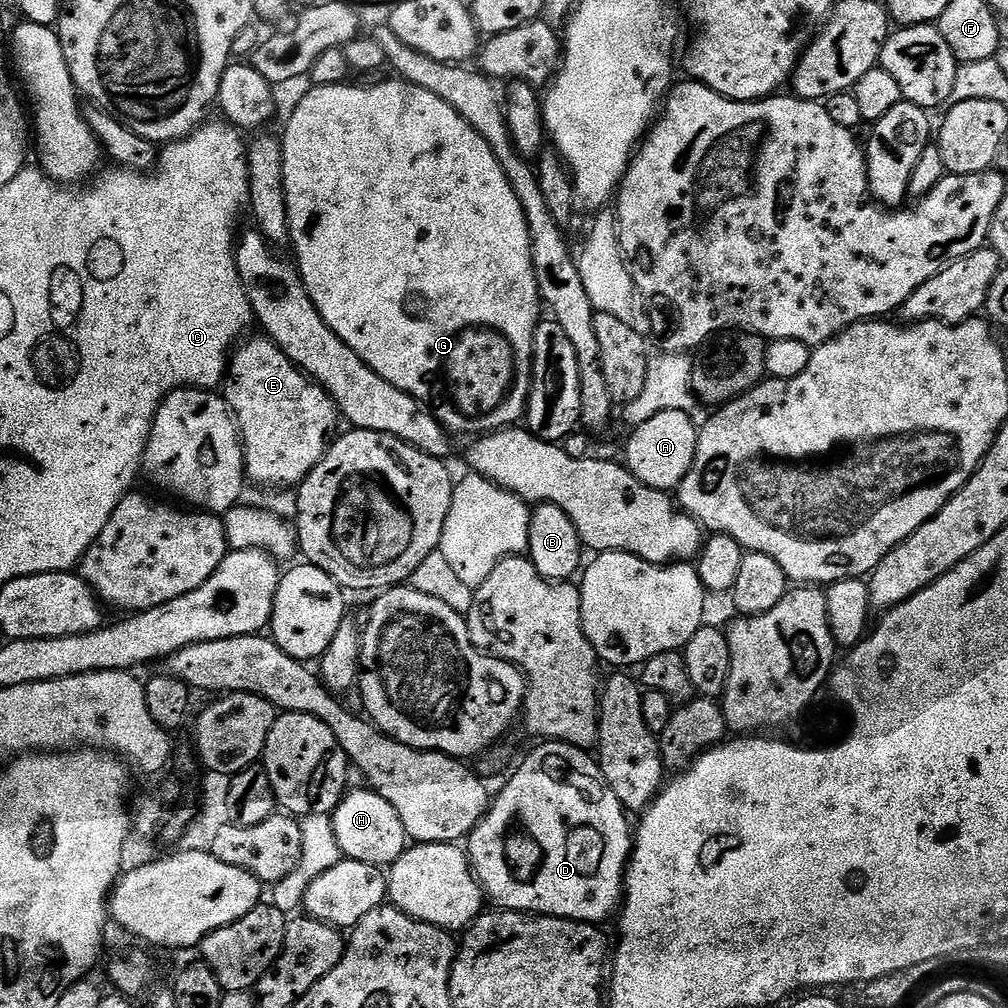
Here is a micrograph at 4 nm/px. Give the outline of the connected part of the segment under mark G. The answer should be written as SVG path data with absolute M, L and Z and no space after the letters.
M399 78L391 79L386 81L385 84L372 84L369 88L351 88L351 83L348 82L343 84L322 84L313 87L311 89L313 92L306 93L297 102L296 109L293 110L292 117L288 120L288 125L285 126L284 132L282 131L288 238L290 248L296 251L294 263L302 278L305 290L310 294L314 306L320 311L320 317L326 322L326 326L330 326L330 330L334 330L334 334L338 334L338 338L342 338L342 342L346 342L346 346L350 346L350 350L354 350L354 354L358 354L358 358L362 358L362 362L366 362L366 366L370 366L370 370L374 370L374 374L386 378L386 382L390 382L390 386L398 386L398 390L410 394L419 404L429 408L440 425L457 437L460 435L468 436L467 438L475 438L489 432L499 432L502 428L519 425L525 419L528 410L528 391L532 385L534 334L536 333L537 324L542 319L542 301L540 291L538 290L538 282L534 278L526 214L522 214L522 202L518 202L518 194L514 194L514 190L510 186L510 182L494 154L494 150L490 150L490 146L482 138L482 134L478 134L478 130L474 130L474 126L470 126L470 122L466 122L466 118L462 118L458 114L458 110L454 110L446 102L442 102L442 98L438 98L438 94L430 94L430 90L422 90L413 84L406 84Z

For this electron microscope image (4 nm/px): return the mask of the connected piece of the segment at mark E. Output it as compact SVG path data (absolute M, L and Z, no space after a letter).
M263 334L255 335L249 335L231 353L222 395L235 419L236 427L240 430L247 479L256 484L273 484L276 488L282 487L283 484L296 486L312 473L316 463L328 450L330 437L337 431L336 404L321 384L316 384L304 375L298 366L294 366L294 362L290 362L290 358L286 358L286 354L282 354L282 350L278 350L275 342Z

